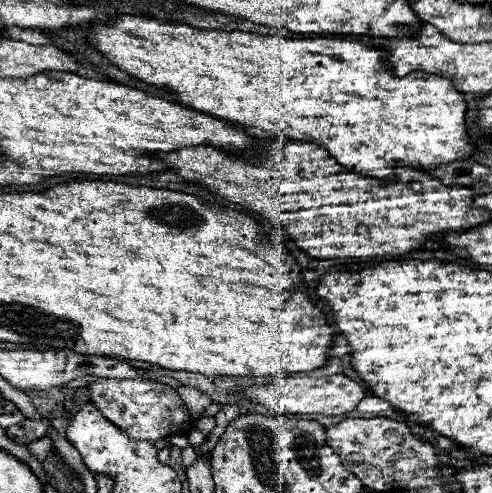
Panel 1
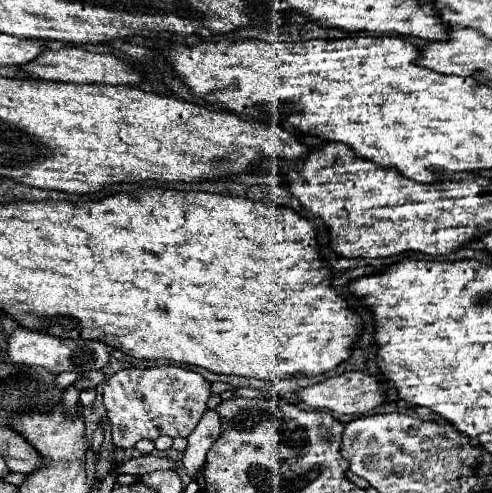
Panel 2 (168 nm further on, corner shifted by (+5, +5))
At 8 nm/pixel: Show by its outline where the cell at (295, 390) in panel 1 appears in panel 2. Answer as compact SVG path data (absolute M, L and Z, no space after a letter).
M346 371L342 375L334 375L330 379L324 379L320 383L300 389L298 399L300 399L300 403L304 403L306 407L312 407L312 409L328 409L332 413L364 415L364 413L370 413L374 407L382 405L386 401L386 395L384 395L382 383L376 377L372 377L368 373Z

